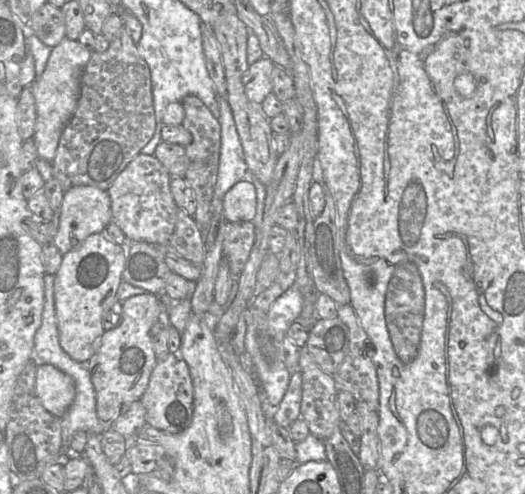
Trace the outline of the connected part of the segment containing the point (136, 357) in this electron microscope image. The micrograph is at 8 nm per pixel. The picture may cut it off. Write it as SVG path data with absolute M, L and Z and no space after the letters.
M145 292L124 300L119 325L103 333L96 352L85 364L95 390L96 414L101 421L113 422L125 412L128 405L140 400L144 394L158 362L150 330L159 312L160 301L155 294Z

